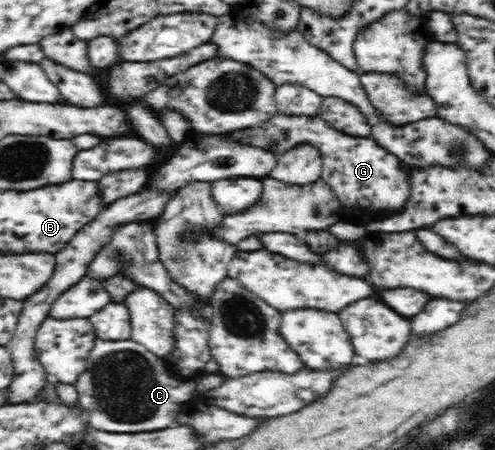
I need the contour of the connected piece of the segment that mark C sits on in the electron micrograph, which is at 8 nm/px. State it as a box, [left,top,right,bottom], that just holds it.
[75,337,197,433]

